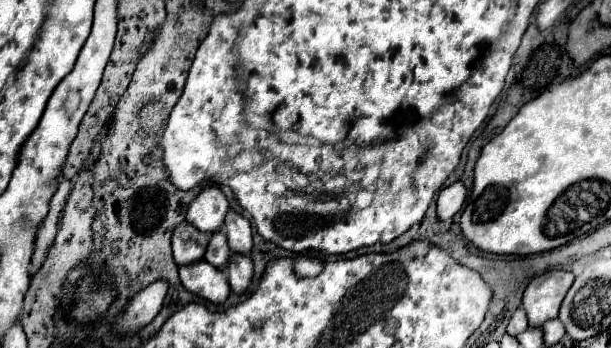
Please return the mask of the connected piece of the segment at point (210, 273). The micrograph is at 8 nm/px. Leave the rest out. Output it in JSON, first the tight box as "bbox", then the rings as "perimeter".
{"bbox":[178,259,230,305],"perimeter":[[[204,259],[198,263],[190,263],[186,267],[178,267],[178,269],[180,269],[178,271],[180,281],[188,291],[216,305],[226,301],[230,287],[228,287],[228,279],[222,269],[206,263]]]}

